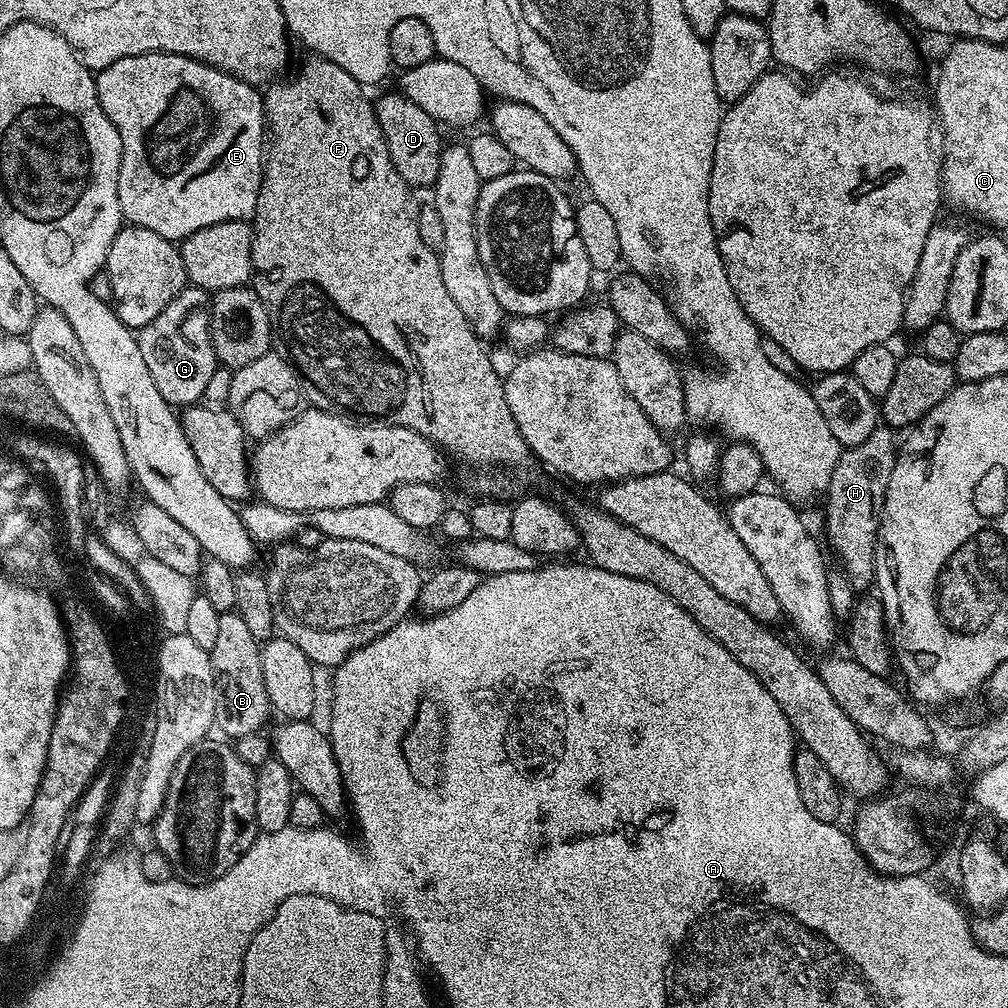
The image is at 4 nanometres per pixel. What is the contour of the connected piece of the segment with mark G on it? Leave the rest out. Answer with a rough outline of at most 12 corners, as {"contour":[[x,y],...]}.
{"contour":[[186,286],[136,341],[168,404],[218,367],[209,293]]}

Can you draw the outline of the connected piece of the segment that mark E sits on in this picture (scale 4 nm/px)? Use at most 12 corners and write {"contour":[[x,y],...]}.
{"contour":[[151,52],[95,73],[120,215],[251,221],[261,89]]}

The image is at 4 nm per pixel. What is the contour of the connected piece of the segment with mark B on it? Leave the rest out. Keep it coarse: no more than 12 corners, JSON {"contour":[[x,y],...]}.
{"contour":[[233,610],[210,653],[228,738],[270,717],[261,641]]}

